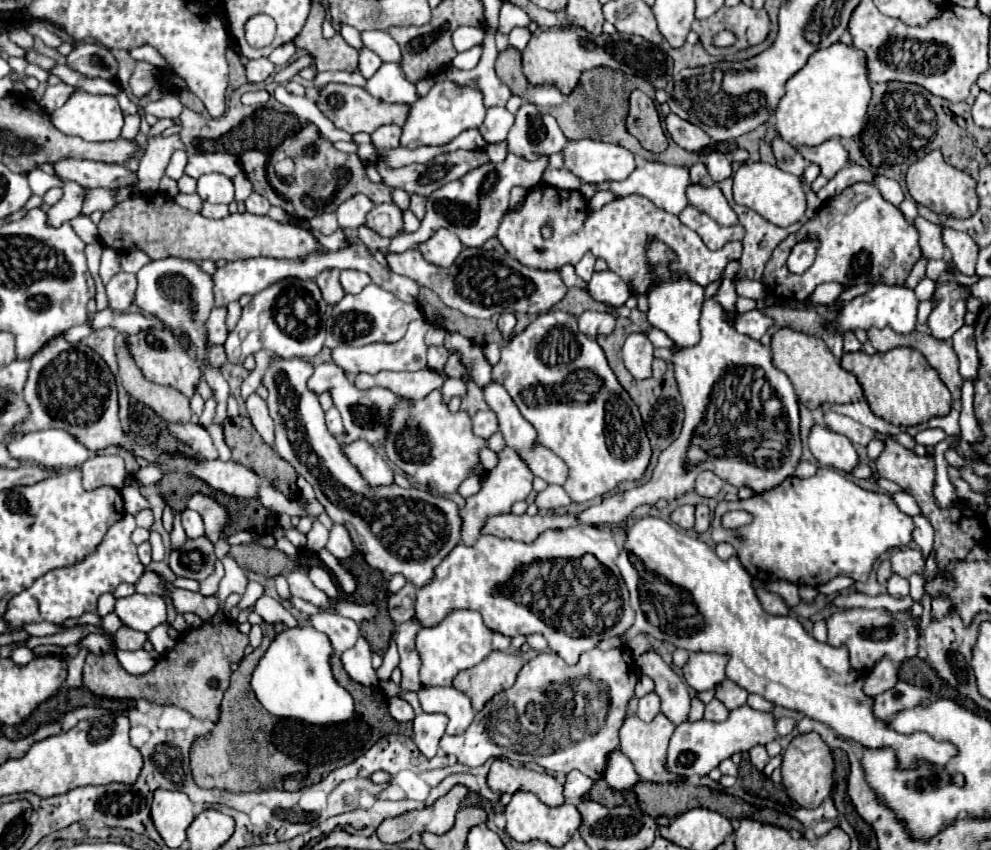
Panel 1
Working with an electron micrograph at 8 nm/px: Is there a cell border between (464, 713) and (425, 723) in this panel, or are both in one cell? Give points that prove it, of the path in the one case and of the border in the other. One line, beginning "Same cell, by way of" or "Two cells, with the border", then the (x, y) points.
Two cells, with the border (422, 711), (427, 713), (440, 713), (448, 716), (449, 722), (445, 733)

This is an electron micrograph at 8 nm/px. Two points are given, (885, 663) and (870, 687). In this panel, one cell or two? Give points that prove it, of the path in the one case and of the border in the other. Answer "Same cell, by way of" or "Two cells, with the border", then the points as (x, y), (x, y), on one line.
Same cell, by way of (879, 676)

